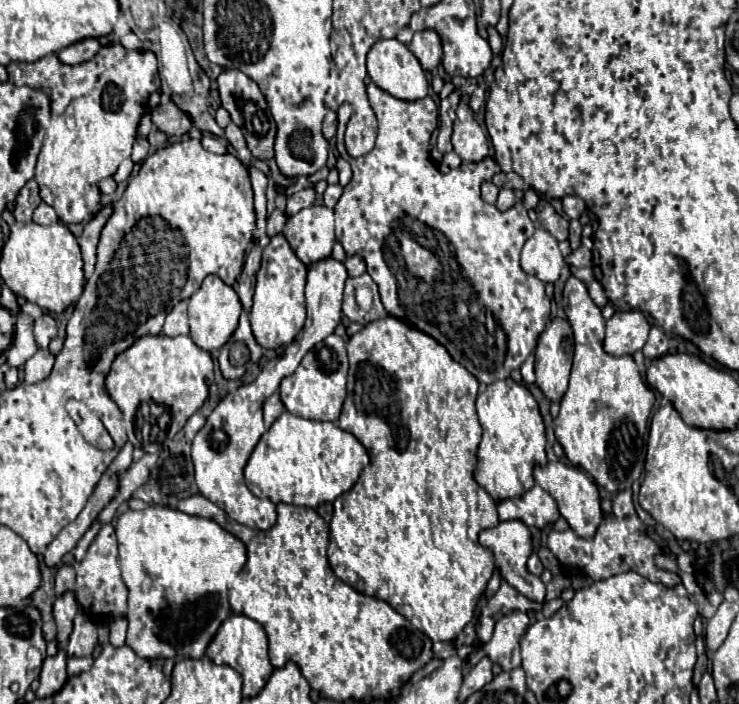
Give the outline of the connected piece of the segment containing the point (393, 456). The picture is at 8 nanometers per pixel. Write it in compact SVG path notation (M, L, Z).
M396 318L384 332L380 332L380 324L372 322L368 332L362 328L354 334L346 344L346 356L350 364L348 396L338 426L358 438L370 454L370 464L354 488L332 502L330 566L338 580L386 602L414 628L426 632L430 640L452 642L474 620L476 602L494 572L490 552L468 536L498 522L494 518L496 502L472 478L474 454L482 438L474 410L480 384L428 334L416 332Z

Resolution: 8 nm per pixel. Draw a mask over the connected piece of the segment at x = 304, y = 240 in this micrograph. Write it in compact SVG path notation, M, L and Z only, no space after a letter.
M310 206L294 216L286 218L284 236L294 254L312 266L320 260L330 258L334 236L334 212L326 206Z

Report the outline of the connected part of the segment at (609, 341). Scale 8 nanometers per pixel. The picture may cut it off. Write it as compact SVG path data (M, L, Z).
M626 310L616 312L606 322L606 340L604 350L610 356L626 356L644 348L648 342L650 324L642 312Z

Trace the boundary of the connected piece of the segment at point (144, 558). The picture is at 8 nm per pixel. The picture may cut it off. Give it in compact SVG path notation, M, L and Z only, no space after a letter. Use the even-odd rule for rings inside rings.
M160 506L122 512L116 524L116 542L122 578L128 586L126 646L148 660L170 659L178 654L202 658L220 624L232 614L226 600L226 584L228 578L246 562L244 544L224 532L214 520ZM146 580L152 584L148 592L142 592L142 584Z

